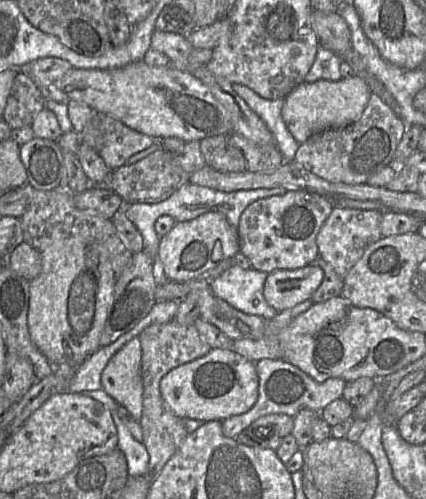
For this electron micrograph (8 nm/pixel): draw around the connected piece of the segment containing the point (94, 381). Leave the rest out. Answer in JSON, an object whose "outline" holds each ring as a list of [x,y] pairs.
{"outline":[[[138,325],[117,338],[113,343],[100,347],[77,369],[67,391],[82,393],[84,391],[95,391],[102,388],[101,374],[111,357],[134,337],[140,335]]]}

